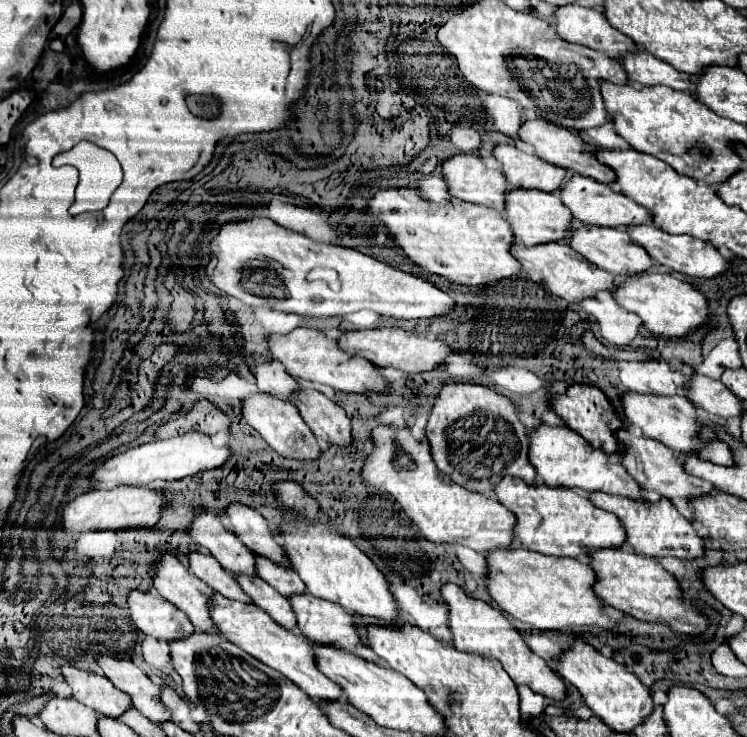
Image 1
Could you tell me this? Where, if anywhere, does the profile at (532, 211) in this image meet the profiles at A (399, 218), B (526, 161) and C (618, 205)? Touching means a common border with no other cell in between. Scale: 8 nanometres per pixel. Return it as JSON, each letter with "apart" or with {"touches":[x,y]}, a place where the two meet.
{"A":{"touches":[511,228]},"B":{"touches":[534,189]},"C":{"touches":[567,206]}}

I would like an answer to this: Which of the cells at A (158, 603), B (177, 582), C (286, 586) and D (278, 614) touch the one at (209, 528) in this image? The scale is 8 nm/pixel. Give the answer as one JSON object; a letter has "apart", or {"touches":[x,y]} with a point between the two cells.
{"A":"apart","B":"apart","C":{"touches":[255,566]},"D":{"touches":[246,576]}}

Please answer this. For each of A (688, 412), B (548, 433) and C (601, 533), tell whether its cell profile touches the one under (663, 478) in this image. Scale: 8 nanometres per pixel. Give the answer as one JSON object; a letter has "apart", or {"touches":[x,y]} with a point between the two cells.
{"A":{"touches":[661,443]},"B":{"touches":[628,472]},"C":"apart"}

